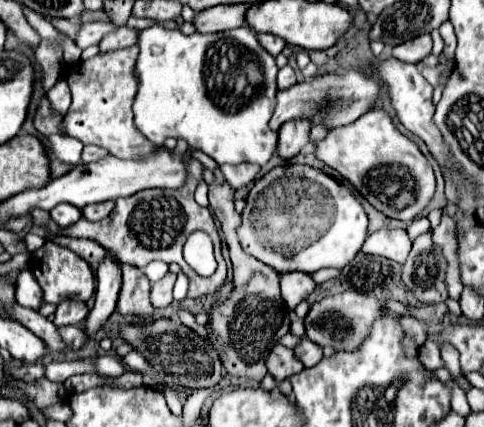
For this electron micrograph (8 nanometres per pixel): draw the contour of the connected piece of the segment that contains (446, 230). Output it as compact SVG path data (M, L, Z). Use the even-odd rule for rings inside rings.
M442 217L440 225L432 229L432 241L436 243L436 247L440 247L442 255L446 257L446 263L456 259L456 237L454 237L454 219L452 217Z

